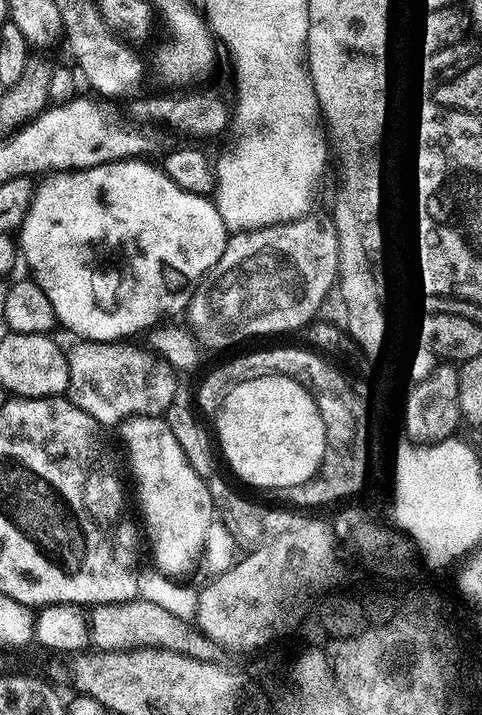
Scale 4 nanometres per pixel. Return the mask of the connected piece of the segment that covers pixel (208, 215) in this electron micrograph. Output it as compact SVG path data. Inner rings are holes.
M129 158L127 160L112 160L108 164L99 164L93 168L77 168L75 170L56 170L45 178L41 184L35 185L32 193L32 201L28 206L28 212L24 215L18 229L18 252L28 263L31 279L46 294L50 300L50 306L54 308L54 314L62 329L69 328L73 337L81 340L124 340L125 338L136 338L136 335L147 333L161 323L163 316L171 312L180 313L185 309L186 296L180 293L188 283L199 281L208 275L222 250L226 246L230 235L230 229L224 225L222 218L216 213L215 203L208 196L199 196L193 192L187 192L178 187L164 173L163 167L147 164L144 158Z

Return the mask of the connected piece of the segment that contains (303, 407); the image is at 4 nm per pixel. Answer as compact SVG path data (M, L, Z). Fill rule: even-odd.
M255 376L246 382L238 382L224 395L224 400L220 404L219 411L214 416L214 421L216 421L216 432L214 428L214 436L218 441L219 451L220 448L224 451L225 462L232 467L232 472L238 479L245 480L246 483L253 484L256 488L277 488L277 490L283 490L285 488L292 488L295 484L307 483L320 471L320 466L324 463L326 430L322 422L322 416L318 414L318 406L314 402L312 395L301 384L285 376Z

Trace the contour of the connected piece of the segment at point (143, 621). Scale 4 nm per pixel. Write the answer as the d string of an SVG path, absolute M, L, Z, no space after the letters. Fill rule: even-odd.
M137 598L97 604L87 613L87 619L91 643L101 652L129 652L131 648L165 648L188 652L188 643L192 640L193 625L170 614L170 610L163 608L155 599Z

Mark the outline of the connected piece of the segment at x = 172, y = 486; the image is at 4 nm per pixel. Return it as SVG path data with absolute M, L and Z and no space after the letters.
M129 416L119 425L118 431L124 439L128 464L136 479L136 500L144 515L142 532L146 544L152 547L152 560L165 576L187 577L184 575L196 563L201 563L204 554L209 522L209 517L204 516L204 508L212 508L208 484L192 469L190 462L186 462L182 446L178 446L174 434L170 434L167 419L160 416Z

